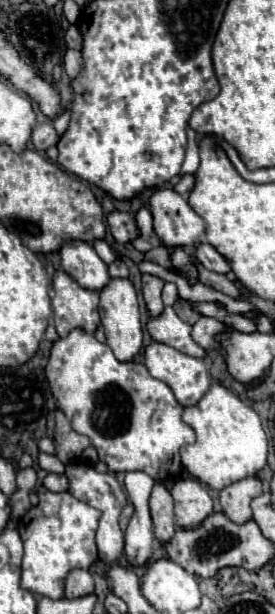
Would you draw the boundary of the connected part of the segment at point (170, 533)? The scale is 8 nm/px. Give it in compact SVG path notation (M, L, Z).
M162 483L154 485L148 507L150 507L152 523L154 523L154 537L160 543L168 543L174 537L174 533L176 533L174 501L172 501L170 491Z

